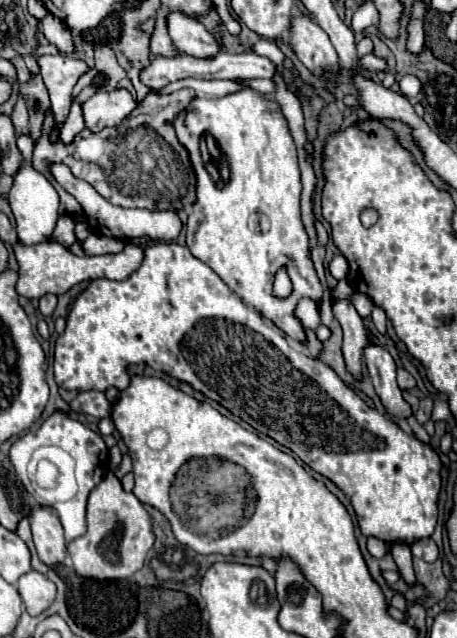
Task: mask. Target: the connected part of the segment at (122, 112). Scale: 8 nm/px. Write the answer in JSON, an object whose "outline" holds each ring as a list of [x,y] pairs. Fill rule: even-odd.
{"outline":[[[101,87],[93,97],[81,103],[83,121],[91,133],[99,133],[105,127],[117,127],[135,107],[135,99],[131,99],[125,89],[111,87]]]}

